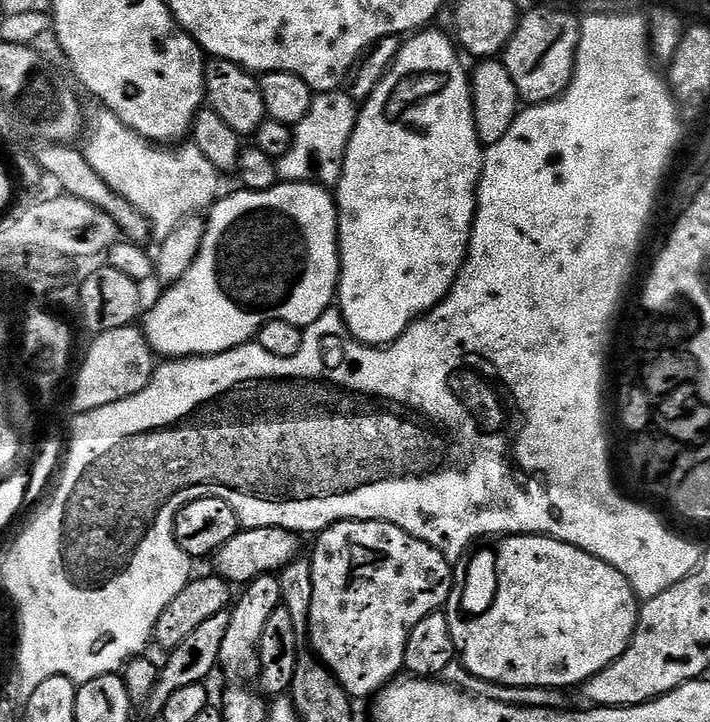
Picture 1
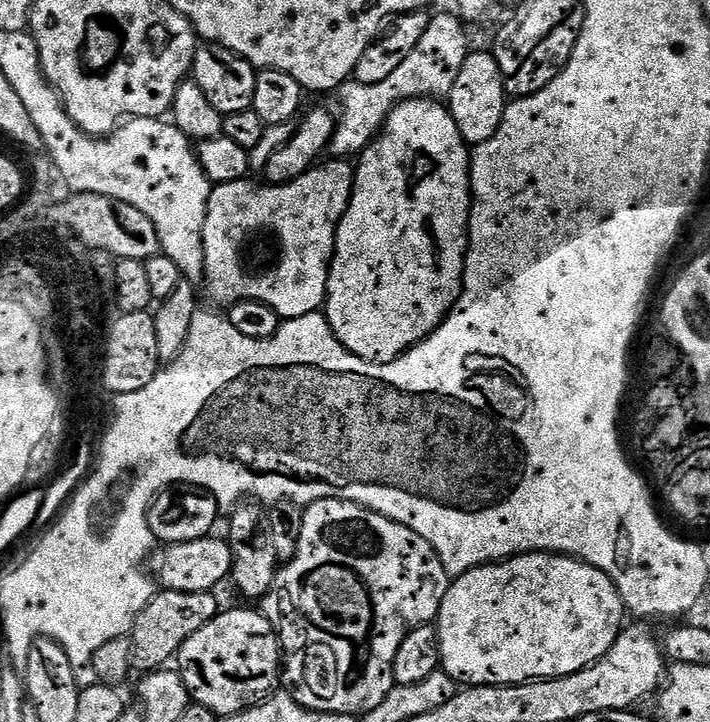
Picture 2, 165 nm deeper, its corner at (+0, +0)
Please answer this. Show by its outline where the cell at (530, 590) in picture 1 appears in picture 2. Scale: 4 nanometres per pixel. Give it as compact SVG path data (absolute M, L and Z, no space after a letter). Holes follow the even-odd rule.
M526 552L518 556L509 556L495 564L483 564L480 568L471 568L466 574L455 577L446 590L446 598L442 598L440 614L434 621L434 627L440 639L440 662L442 671L450 679L464 686L477 684L526 684L537 680L553 680L559 676L569 676L578 670L588 668L595 660L601 660L614 646L622 629L625 627L626 609L624 599L614 586L612 579L602 570L590 566L585 560L574 556L562 556L550 552Z

